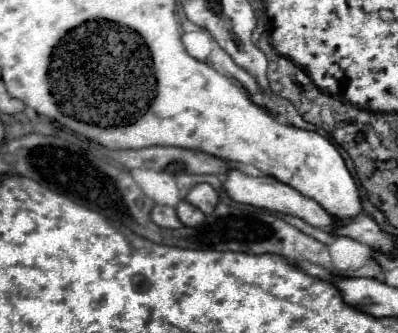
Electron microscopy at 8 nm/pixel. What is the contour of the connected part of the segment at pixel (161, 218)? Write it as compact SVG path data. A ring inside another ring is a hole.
M154 206L152 220L162 228L180 228L182 222L176 216L176 210L170 206Z

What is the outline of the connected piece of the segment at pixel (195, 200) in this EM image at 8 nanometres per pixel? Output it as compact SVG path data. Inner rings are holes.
M196 184L190 192L188 192L188 196L186 196L186 200L190 202L190 204L194 204L196 208L200 208L206 216L210 216L212 212L214 212L214 208L216 208L216 204L218 204L218 192L210 186L210 184Z

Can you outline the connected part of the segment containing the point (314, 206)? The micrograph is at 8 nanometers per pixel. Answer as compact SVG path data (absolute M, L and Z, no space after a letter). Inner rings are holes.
M230 170L226 176L224 176L224 188L228 192L228 196L234 200L234 202L240 202L240 204L250 204L250 206L256 206L256 208L266 208L266 210L272 210L272 212L282 212L282 214L290 214L290 216L298 216L302 218L304 222L308 222L310 226L314 228L320 228L328 234L334 234L336 226L338 226L338 220L328 214L318 202L314 202L312 198L306 198L302 196L298 190L294 190L292 186L276 180L276 178L252 178L252 176L246 176L242 174L240 170Z

